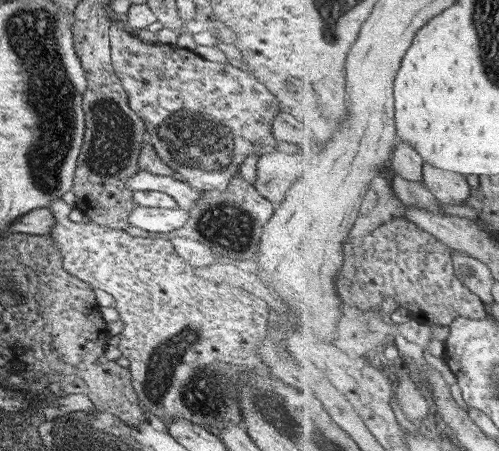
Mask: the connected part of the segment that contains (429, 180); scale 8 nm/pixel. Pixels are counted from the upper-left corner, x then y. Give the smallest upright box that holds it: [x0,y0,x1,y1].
[424,162,472,207]

